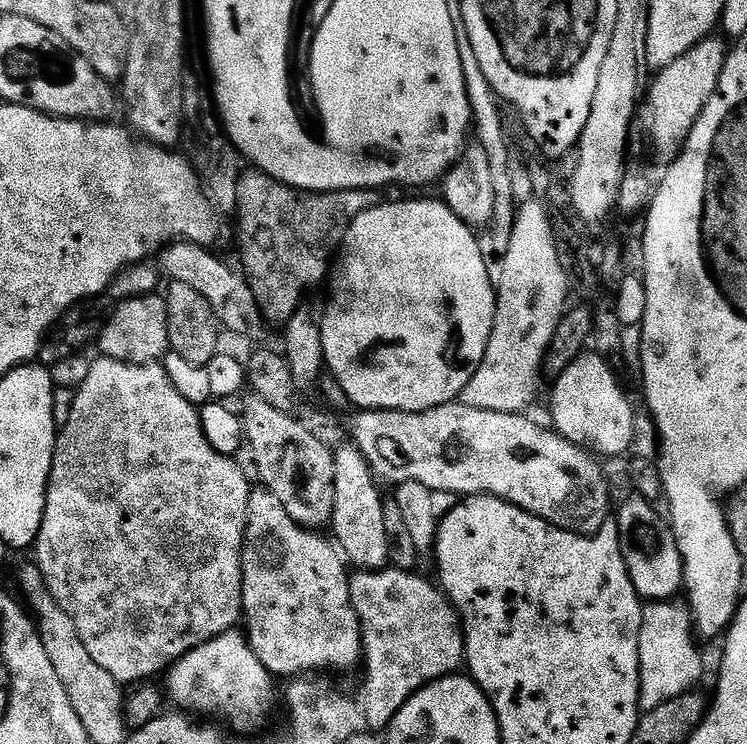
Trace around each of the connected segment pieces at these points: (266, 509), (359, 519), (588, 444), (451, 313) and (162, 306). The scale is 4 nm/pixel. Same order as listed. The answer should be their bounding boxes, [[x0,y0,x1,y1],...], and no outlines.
[[242,490,361,678],[330,447,389,570],[550,352,638,458],[320,199,498,412],[98,295,169,364]]

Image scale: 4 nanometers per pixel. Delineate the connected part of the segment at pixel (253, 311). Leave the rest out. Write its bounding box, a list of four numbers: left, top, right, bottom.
[158,242,266,336]

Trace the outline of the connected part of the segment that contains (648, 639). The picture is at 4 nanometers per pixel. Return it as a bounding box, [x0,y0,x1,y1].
[638,602,704,710]

